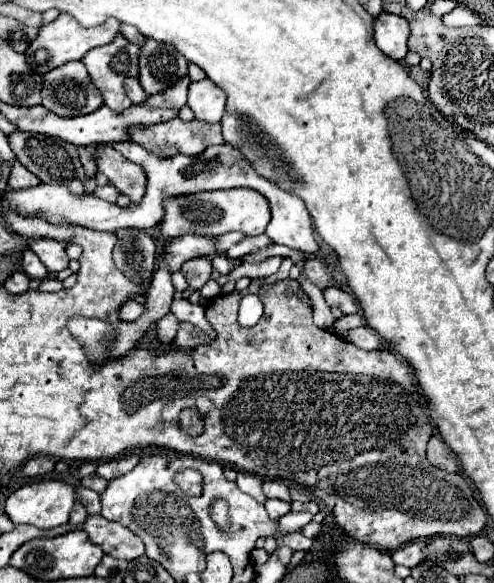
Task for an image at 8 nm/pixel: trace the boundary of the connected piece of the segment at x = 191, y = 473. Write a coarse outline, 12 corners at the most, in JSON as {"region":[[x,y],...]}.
{"region":[[182,469],[174,482],[187,495],[201,495],[203,478],[197,470]]}

